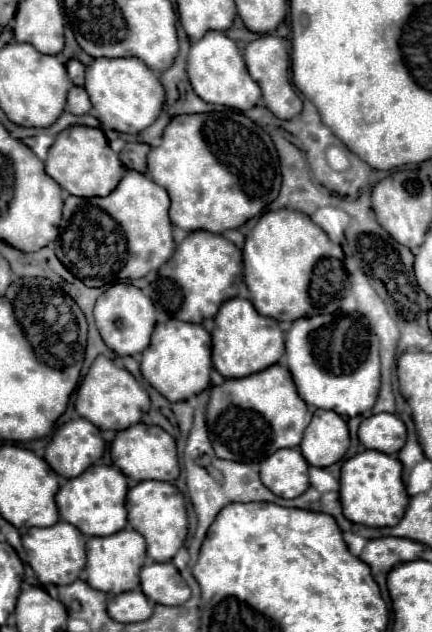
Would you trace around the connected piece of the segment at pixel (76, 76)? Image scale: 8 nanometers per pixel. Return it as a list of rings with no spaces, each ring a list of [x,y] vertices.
[[[69,60],[67,62],[67,74],[73,80],[73,84],[77,84],[77,86],[85,84],[85,66],[79,60]]]

